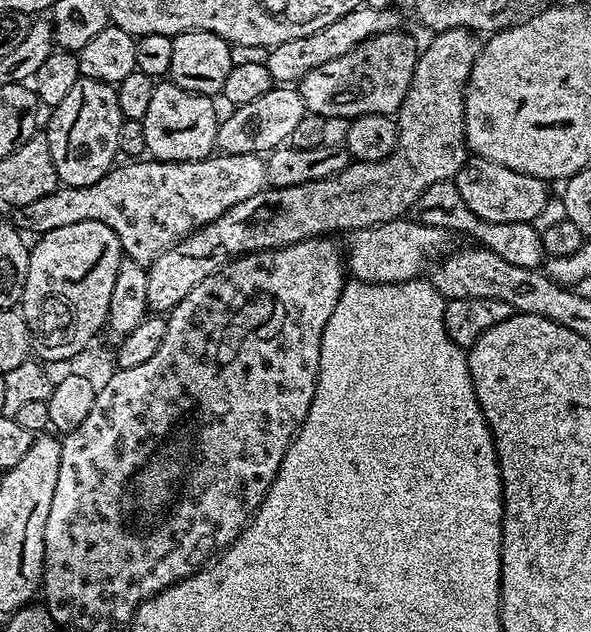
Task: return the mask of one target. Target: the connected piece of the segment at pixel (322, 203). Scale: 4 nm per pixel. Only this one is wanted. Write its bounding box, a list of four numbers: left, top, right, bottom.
[147,29,482,314]

